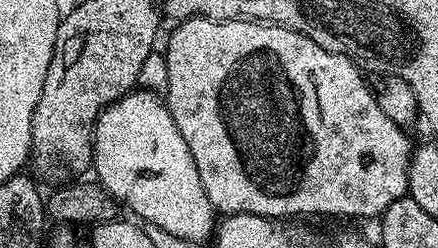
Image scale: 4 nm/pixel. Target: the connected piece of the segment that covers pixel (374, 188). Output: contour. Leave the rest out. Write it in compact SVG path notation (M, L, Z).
M190 17L187 21L173 26L170 38L166 41L164 52L168 63L168 91L164 100L172 119L196 159L196 171L200 171L200 183L208 195L208 203L219 214L247 213L261 217L294 219L297 213L327 213L330 217L374 217L381 218L382 212L396 199L407 196L408 171L412 144L406 138L407 130L392 123L384 111L380 111L370 90L363 70L350 58L320 47L303 33L297 33L283 25L271 25L265 21L217 21L207 17Z

